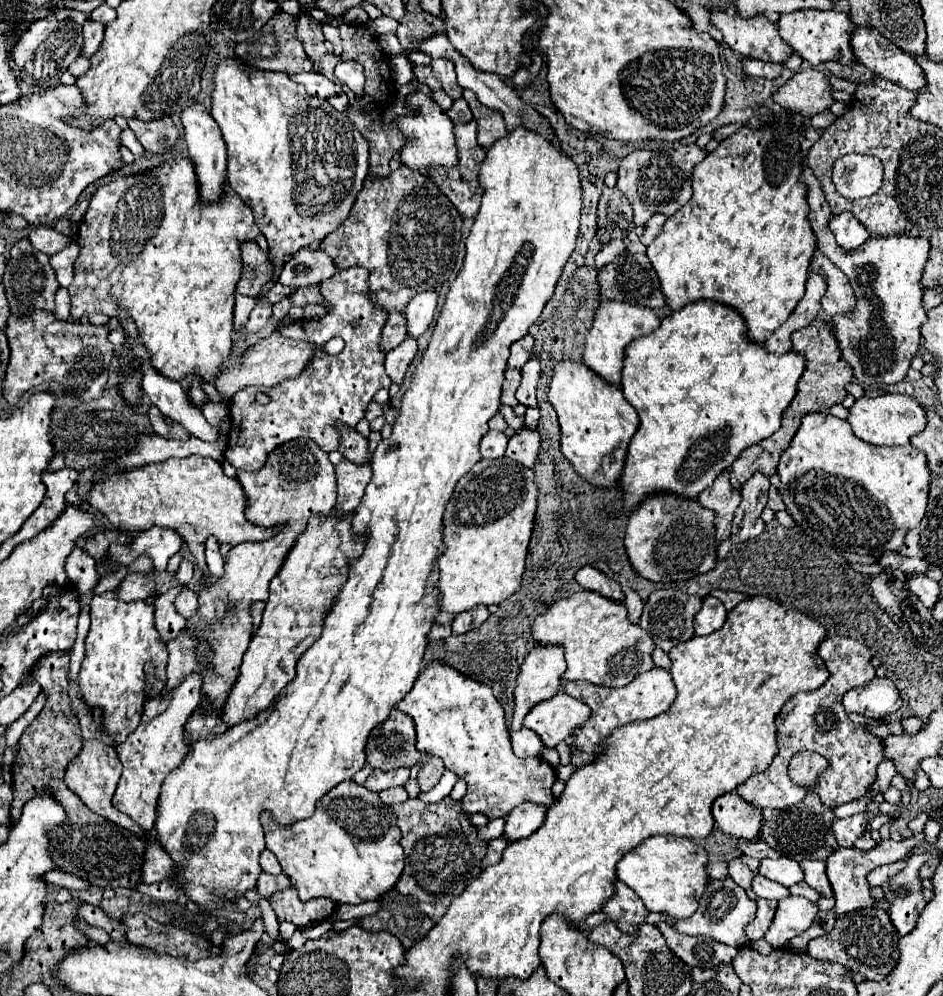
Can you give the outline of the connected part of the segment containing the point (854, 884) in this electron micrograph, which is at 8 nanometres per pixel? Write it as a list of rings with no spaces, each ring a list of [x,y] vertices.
[[[914,835],[910,839],[902,839],[902,841],[894,841],[894,839],[884,839],[880,847],[874,847],[870,851],[860,851],[856,847],[838,847],[828,859],[826,859],[826,873],[828,873],[828,879],[832,883],[832,891],[834,891],[834,899],[836,899],[836,907],[834,907],[834,913],[836,917],[842,917],[844,913],[850,913],[850,911],[856,911],[860,907],[872,907],[874,905],[874,899],[870,895],[870,887],[868,887],[868,881],[866,881],[866,875],[880,867],[880,865],[886,865],[886,863],[894,863],[898,859],[902,859],[910,849],[922,845],[926,839],[924,835]]]

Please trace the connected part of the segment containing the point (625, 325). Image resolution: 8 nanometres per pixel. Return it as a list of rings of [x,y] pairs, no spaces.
[[[620,301],[600,303],[598,309],[594,311],[594,321],[592,321],[592,327],[584,341],[584,363],[590,369],[594,369],[602,379],[620,383],[626,345],[632,343],[634,339],[644,337],[644,335],[652,333],[654,329],[658,329],[660,321],[662,321],[660,313],[656,313],[654,309],[648,309],[648,307],[628,305],[628,303],[620,303]]]

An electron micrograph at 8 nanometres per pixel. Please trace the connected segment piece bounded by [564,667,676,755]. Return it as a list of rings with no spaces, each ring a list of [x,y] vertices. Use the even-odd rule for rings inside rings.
[[[650,669],[644,675],[638,675],[630,685],[626,687],[618,687],[618,689],[606,689],[606,687],[596,687],[590,685],[588,681],[572,681],[572,683],[564,683],[564,691],[586,703],[590,707],[590,719],[582,729],[576,729],[574,735],[568,739],[568,743],[574,743],[576,749],[586,751],[586,753],[600,753],[604,749],[602,741],[616,729],[622,727],[626,723],[632,721],[640,721],[640,719],[652,719],[660,713],[664,713],[676,699],[676,689],[672,683],[672,677],[666,669]]]

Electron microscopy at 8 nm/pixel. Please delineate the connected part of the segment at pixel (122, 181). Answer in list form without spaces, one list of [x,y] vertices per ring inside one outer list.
[[[174,157],[150,173],[116,177],[94,193],[78,229],[80,255],[74,263],[74,283],[68,287],[72,317],[82,319],[102,313],[114,319],[118,317],[118,309],[124,309],[138,329],[138,341],[146,347],[150,365],[160,375],[172,381],[196,375],[212,383],[232,353],[234,289],[242,273],[240,243],[248,239],[268,251],[266,239],[254,223],[252,209],[244,207],[228,185],[218,203],[200,201],[190,159]]]

